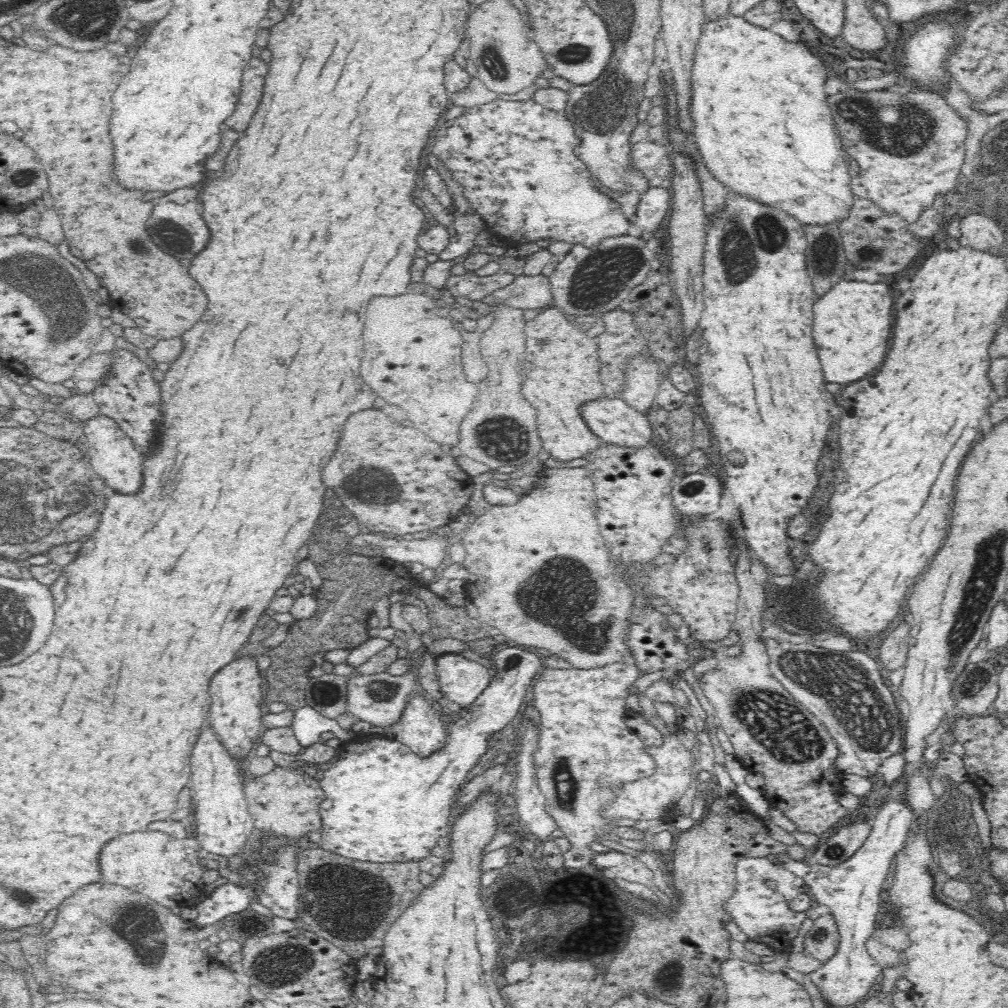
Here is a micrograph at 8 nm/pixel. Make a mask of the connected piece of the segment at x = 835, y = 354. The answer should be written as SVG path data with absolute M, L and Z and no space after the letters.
M841 278L838 284L824 296L820 296L814 304L814 344L818 348L818 358L822 362L826 382L850 384L860 380L878 368L886 356L890 330L892 330L892 290L884 283L868 283L863 281L847 281Z

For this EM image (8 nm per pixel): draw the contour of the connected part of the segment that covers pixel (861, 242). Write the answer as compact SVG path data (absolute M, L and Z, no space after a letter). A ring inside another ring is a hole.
M856 198L850 214L840 222L840 236L846 258L857 268L874 268L879 274L894 274L906 268L920 252L925 238L912 235L900 216L887 216L876 203ZM922 240L922 242L920 242Z

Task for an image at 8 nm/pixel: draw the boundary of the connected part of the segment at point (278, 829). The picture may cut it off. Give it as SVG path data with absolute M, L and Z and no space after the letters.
M294 764L288 768L277 767L264 776L257 776L243 788L248 810L258 830L270 834L280 834L306 841L308 832L319 831L322 826L318 804L324 800L318 777Z

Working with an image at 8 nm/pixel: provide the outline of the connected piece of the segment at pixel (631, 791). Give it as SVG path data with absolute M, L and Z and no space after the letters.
M641 710L641 713L637 714L640 714L647 723L654 726L661 733L662 744L660 746L651 745L646 748L646 752L652 754L652 758L656 762L656 770L654 770L654 774L650 778L640 778L636 782L622 784L622 788L614 790L616 798L614 798L612 806L606 808L606 816L624 818L624 828L634 826L634 822L638 822L638 820L656 820L656 818L671 823L677 812L668 812L668 810L660 810L660 808L668 808L668 806L673 808L692 782L692 774L690 774L692 756L684 748L684 744L680 742L680 738L676 735L677 730L670 731L668 725L658 713L653 717L648 717Z

